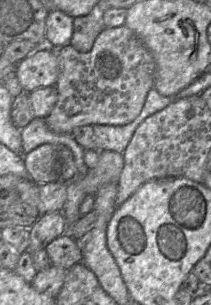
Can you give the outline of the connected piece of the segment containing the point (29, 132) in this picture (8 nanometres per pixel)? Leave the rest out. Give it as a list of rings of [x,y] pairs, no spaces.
[[[35,117],[21,129],[22,155],[42,144],[52,144],[57,148],[66,147],[74,156],[74,161],[84,163],[84,149],[75,141],[72,134],[58,134],[50,130],[44,118]]]

